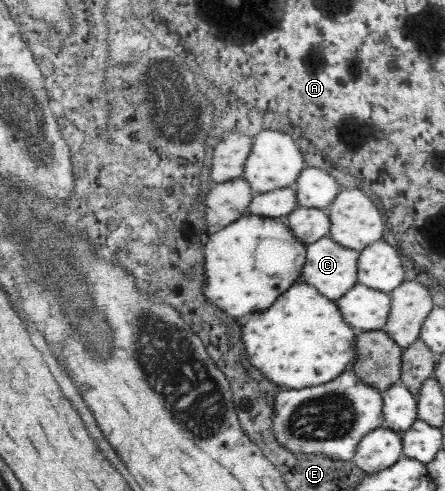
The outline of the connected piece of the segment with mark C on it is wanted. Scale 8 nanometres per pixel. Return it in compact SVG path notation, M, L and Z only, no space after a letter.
M329 236L323 237L307 245L307 262L303 268L301 282L314 286L323 296L337 301L359 283L359 275L357 275L359 256L361 251L347 248Z

